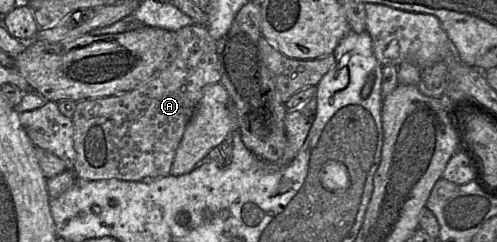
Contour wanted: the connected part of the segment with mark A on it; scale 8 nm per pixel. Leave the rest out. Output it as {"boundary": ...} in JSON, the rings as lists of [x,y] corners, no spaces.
{"boundary":[[[185,26],[175,31],[174,60],[147,82],[124,94],[77,102],[71,118],[76,177],[137,181],[169,175],[176,150],[204,87],[220,82],[215,43],[205,26]]]}

